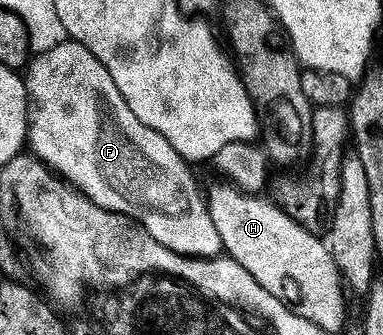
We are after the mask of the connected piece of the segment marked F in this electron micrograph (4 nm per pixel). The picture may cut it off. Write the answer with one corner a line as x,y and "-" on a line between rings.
66,38
64,43
55,45
55,49
34,54
24,68
23,78
29,98
27,147
32,154
95,201
95,205
137,220
155,241
159,241
159,245
167,245
167,249
175,249
175,253
195,255
199,259
222,254
219,232
215,230
215,221
211,221
206,196
197,188
197,179
187,168
190,166
167,137
155,133
155,129
143,125
143,121
131,113
123,93
119,93
115,81
111,81
111,73
107,73
107,65
103,65
91,49

